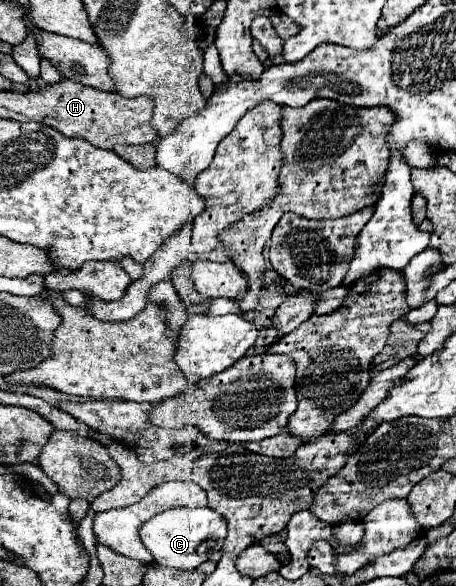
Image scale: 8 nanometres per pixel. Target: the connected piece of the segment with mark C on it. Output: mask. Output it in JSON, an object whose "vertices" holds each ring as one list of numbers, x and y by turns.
{"vertices":[[170,508,164,510,140,526,140,540,154,556,156,564,178,568,178,570,194,570,202,562,206,562,214,552,220,550,226,538,226,522,212,508]]}

